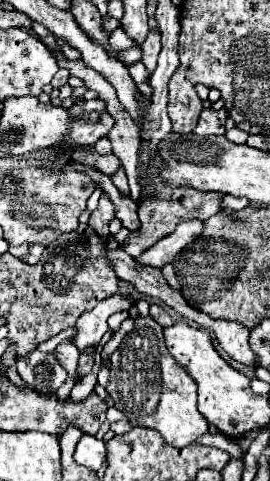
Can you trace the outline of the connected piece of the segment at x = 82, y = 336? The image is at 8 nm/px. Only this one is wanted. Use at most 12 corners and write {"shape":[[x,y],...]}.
{"shape":[[109,296],[81,314],[71,342],[79,352],[99,346],[107,318],[133,302]]}

